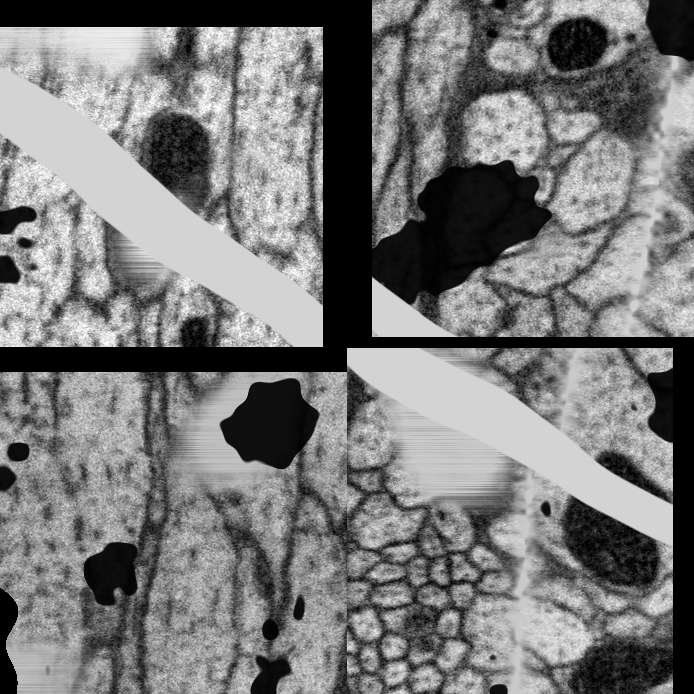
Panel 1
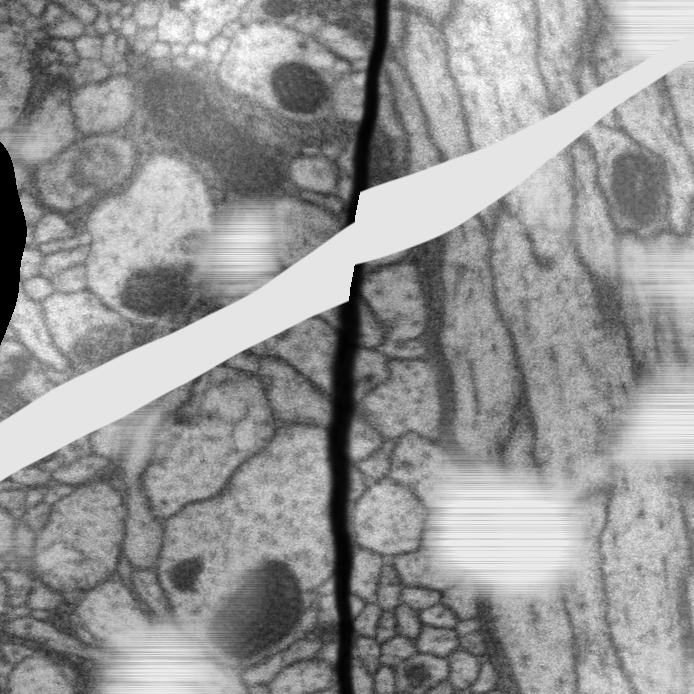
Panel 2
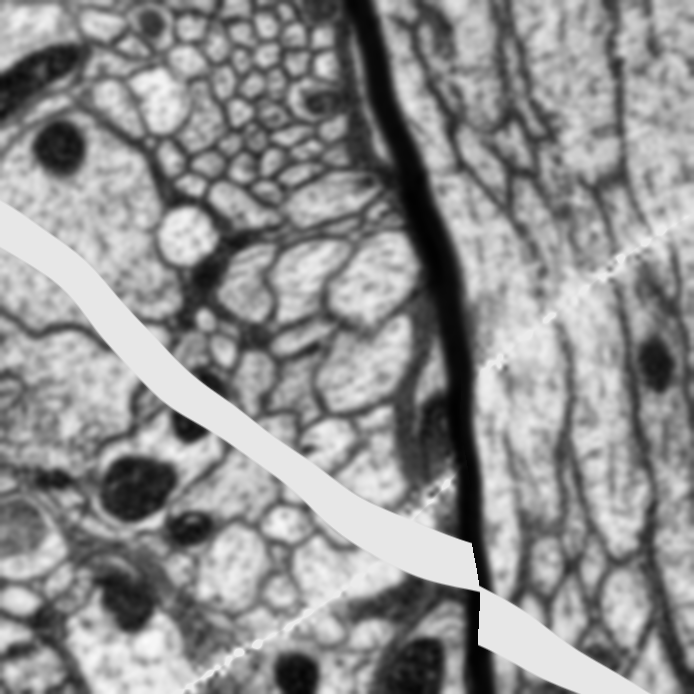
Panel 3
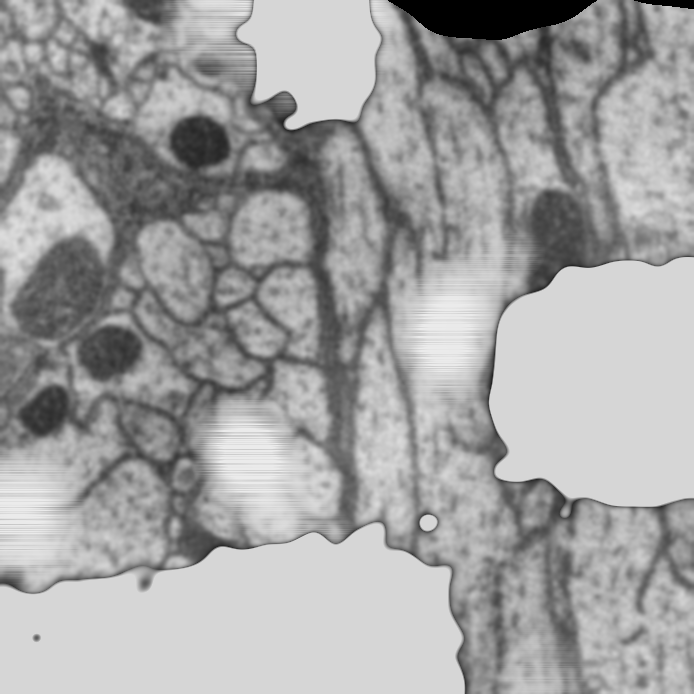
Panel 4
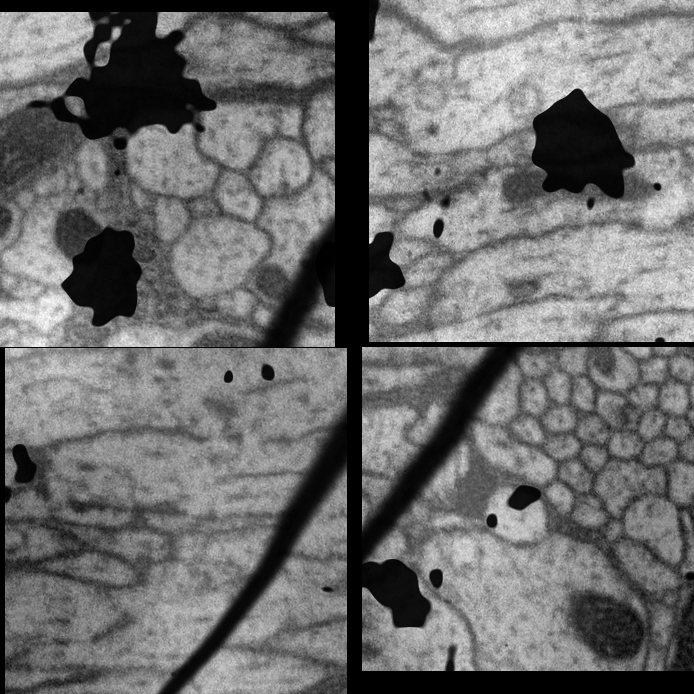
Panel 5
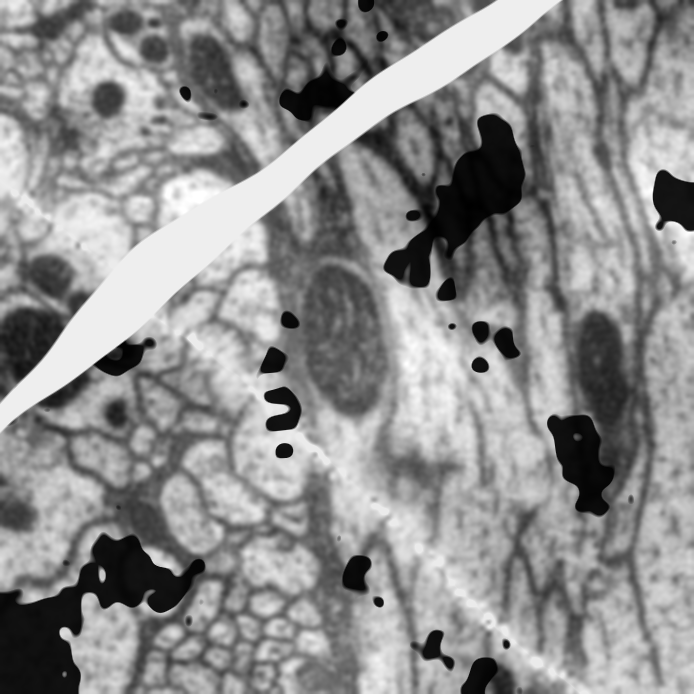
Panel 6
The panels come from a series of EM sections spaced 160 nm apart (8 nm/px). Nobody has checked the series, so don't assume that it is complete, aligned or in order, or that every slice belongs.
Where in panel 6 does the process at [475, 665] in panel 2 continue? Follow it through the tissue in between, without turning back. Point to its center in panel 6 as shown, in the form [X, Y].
[303, 680]

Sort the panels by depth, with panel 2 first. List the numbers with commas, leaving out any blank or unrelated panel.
2, 1, 4, 5, 3, 6

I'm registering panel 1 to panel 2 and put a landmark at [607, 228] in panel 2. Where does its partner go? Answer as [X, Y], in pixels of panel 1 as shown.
[213, 196]

